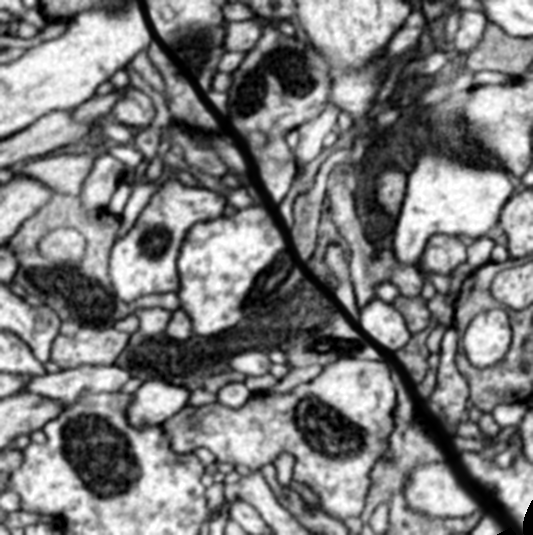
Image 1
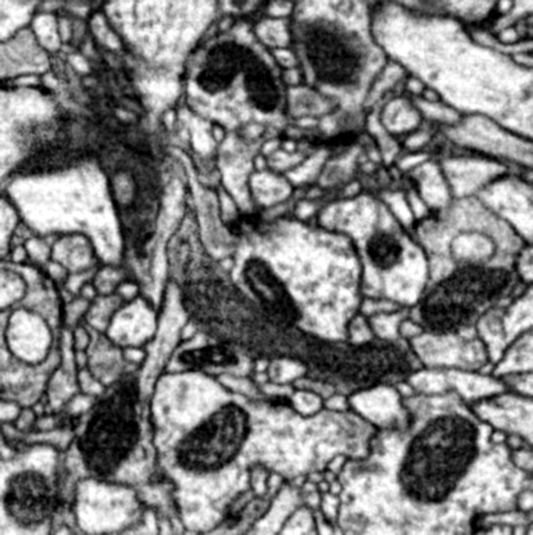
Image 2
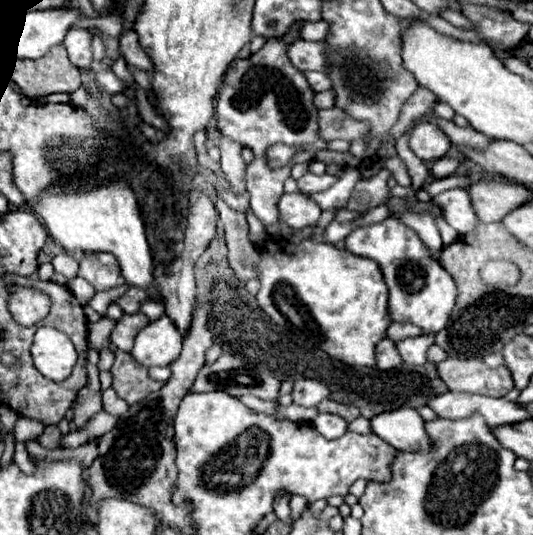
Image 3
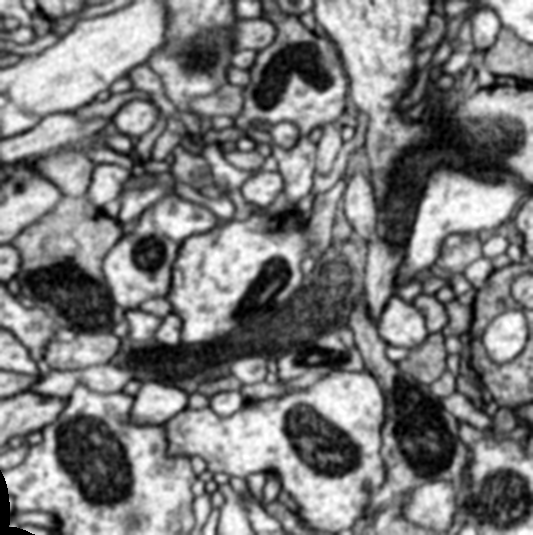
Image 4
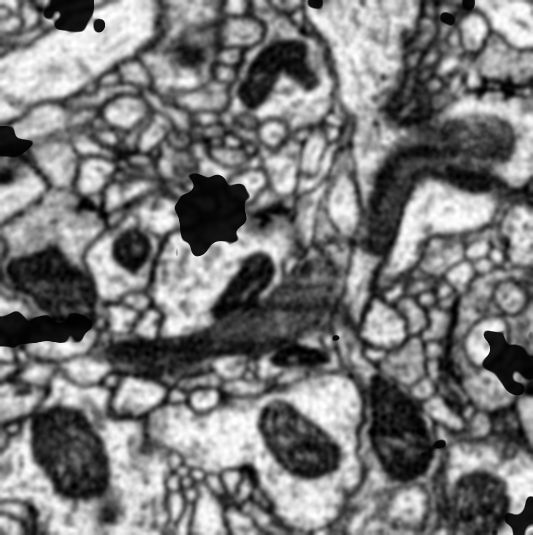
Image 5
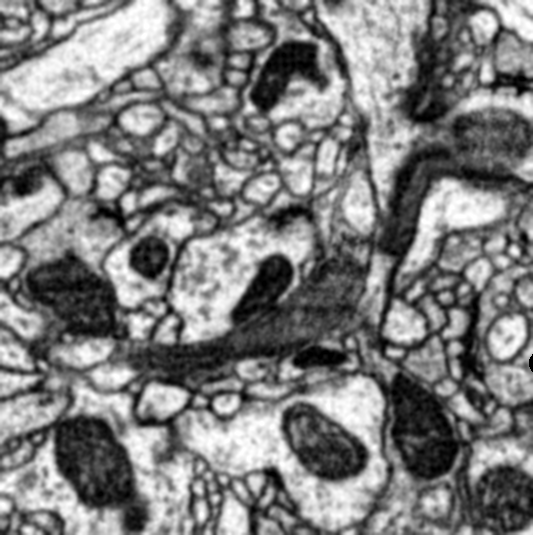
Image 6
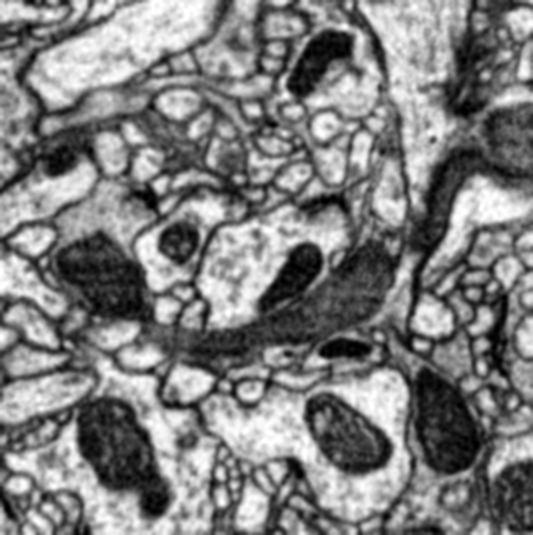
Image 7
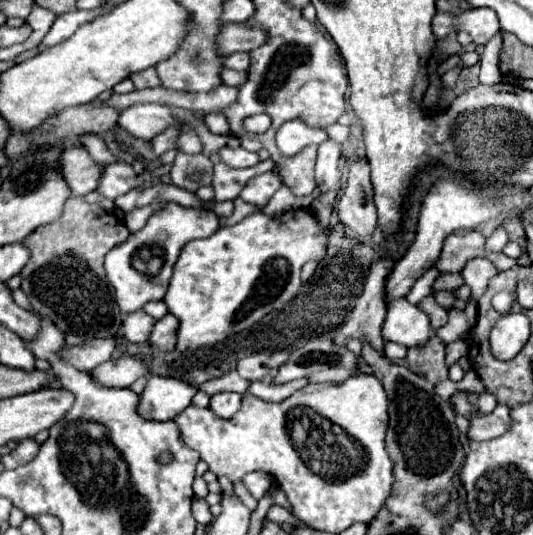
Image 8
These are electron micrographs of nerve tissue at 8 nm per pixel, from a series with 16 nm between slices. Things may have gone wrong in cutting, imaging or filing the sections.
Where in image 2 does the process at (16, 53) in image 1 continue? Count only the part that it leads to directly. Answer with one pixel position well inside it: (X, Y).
(527, 59)

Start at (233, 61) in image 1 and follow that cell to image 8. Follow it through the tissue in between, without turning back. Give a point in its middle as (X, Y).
(238, 61)

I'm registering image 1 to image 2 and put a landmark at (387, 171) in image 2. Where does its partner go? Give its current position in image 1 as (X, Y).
(151, 163)

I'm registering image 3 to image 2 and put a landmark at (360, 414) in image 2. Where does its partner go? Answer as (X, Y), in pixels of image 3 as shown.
(384, 438)

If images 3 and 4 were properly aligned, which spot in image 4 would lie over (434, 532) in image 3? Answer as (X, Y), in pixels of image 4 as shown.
(120, 507)

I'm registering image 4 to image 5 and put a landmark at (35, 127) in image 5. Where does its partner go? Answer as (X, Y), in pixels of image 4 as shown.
(49, 137)

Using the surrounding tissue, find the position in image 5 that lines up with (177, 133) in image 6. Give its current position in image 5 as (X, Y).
(163, 127)

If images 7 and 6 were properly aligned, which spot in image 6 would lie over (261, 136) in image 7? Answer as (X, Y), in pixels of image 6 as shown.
(227, 149)

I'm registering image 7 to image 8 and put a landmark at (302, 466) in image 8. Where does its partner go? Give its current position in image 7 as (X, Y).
(324, 456)

